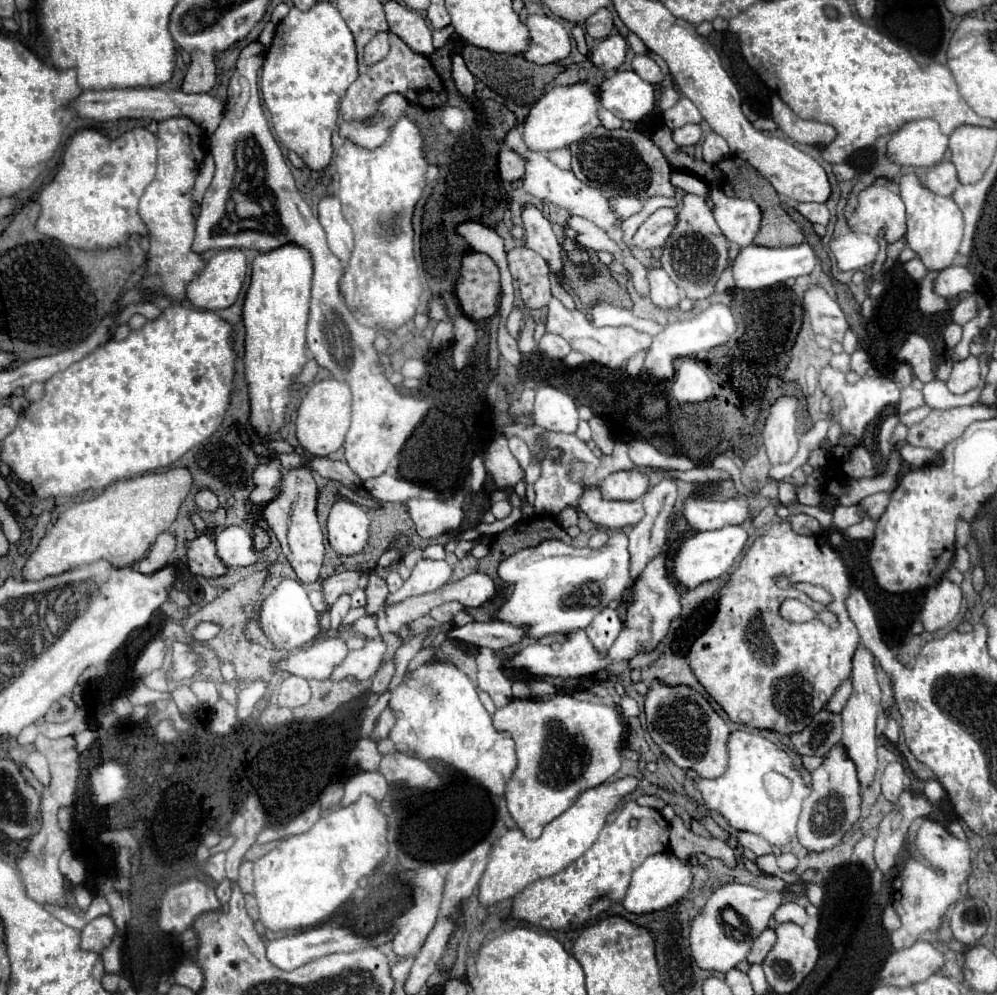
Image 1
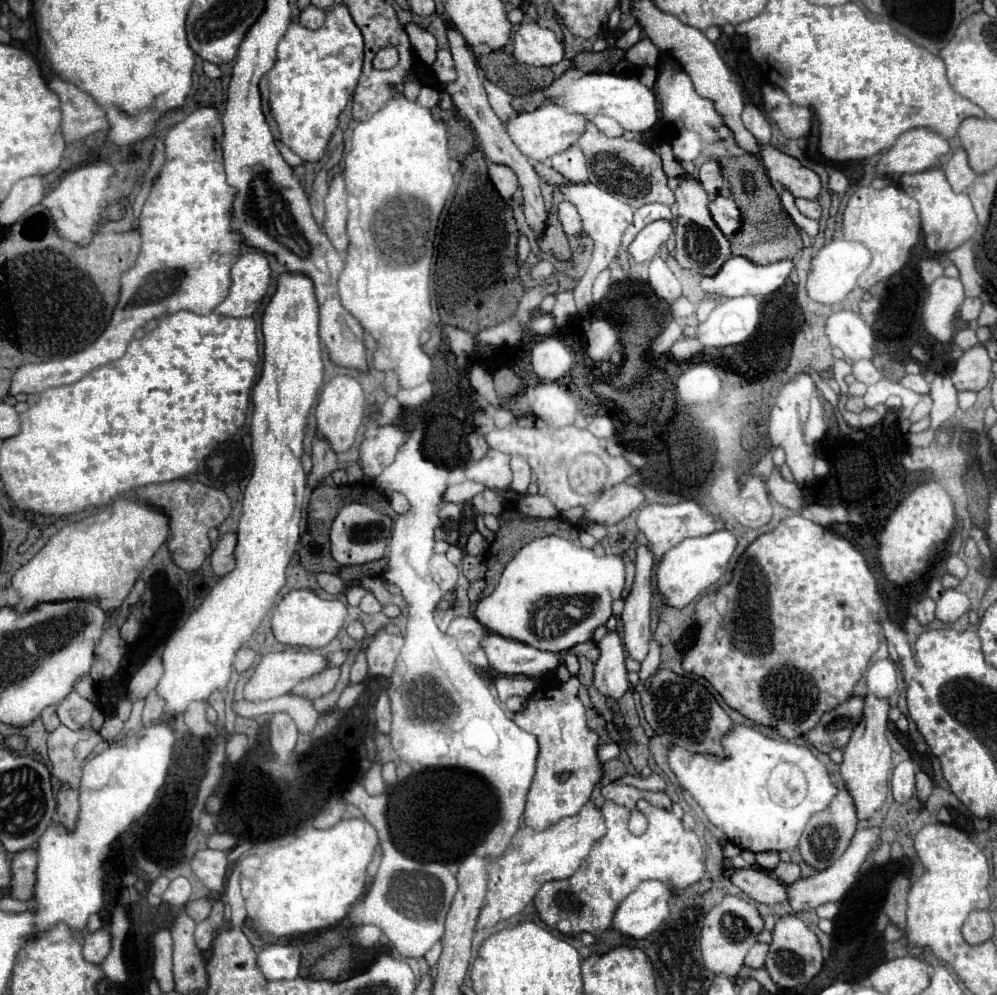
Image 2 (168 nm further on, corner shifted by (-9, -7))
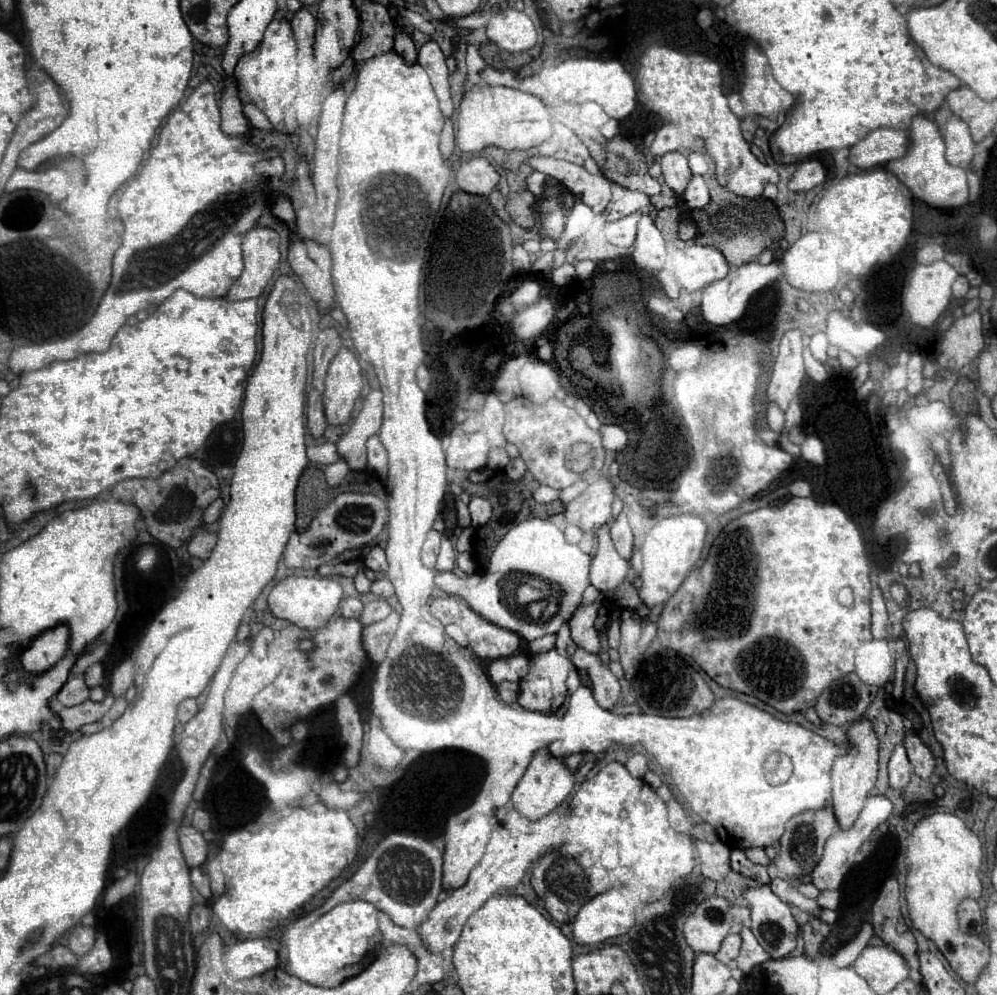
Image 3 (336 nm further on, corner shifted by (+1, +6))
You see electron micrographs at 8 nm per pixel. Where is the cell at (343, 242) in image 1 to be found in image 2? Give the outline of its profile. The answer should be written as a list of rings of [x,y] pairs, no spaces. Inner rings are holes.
[[[339,172],[329,182],[329,192],[325,196],[325,222],[323,222],[323,232],[339,252],[345,252],[349,244],[345,220],[347,220],[347,192],[343,174]]]

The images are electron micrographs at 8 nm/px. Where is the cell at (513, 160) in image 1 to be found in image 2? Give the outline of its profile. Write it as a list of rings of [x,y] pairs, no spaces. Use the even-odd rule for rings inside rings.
[[[489,164],[487,172],[489,172],[489,178],[491,178],[495,190],[499,192],[499,196],[503,200],[509,200],[515,194],[515,190],[519,188],[517,176],[513,176],[513,172],[509,172],[509,168],[499,166],[499,164]]]

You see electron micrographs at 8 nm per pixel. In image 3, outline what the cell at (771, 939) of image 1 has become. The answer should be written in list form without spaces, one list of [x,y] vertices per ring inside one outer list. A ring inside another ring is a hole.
[[[731,933],[731,935],[725,937],[725,941],[723,941],[723,945],[721,945],[721,949],[717,951],[715,957],[717,957],[719,961],[723,961],[723,963],[729,963],[729,961],[737,959],[737,955],[739,955],[739,947],[741,947],[739,933]]]

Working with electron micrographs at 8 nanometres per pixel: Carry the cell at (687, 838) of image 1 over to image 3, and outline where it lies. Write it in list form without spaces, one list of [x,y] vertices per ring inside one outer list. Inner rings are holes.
[[[773,879],[773,881],[771,881],[771,889],[773,889],[775,895],[779,895],[783,901],[793,903],[793,905],[799,907],[799,909],[805,909],[805,911],[809,911],[809,913],[813,913],[813,915],[819,915],[819,911],[821,911],[821,907],[819,907],[813,899],[807,899],[805,895],[801,895],[789,881]]]

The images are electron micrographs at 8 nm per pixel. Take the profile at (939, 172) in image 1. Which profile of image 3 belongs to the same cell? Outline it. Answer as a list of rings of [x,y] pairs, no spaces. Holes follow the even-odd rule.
[[[955,115],[947,121],[943,129],[943,141],[947,147],[947,163],[951,165],[967,165],[977,151],[977,145],[969,135],[969,127]]]

